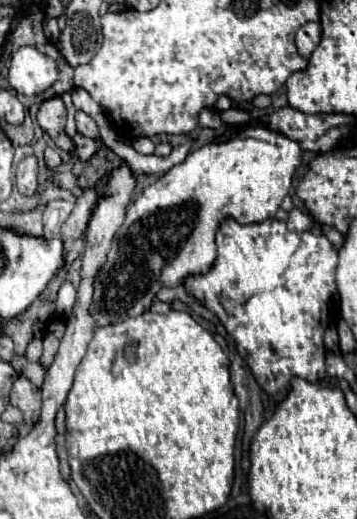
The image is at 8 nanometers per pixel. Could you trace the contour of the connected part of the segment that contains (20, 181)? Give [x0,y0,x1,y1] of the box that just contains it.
[17,156,39,194]

